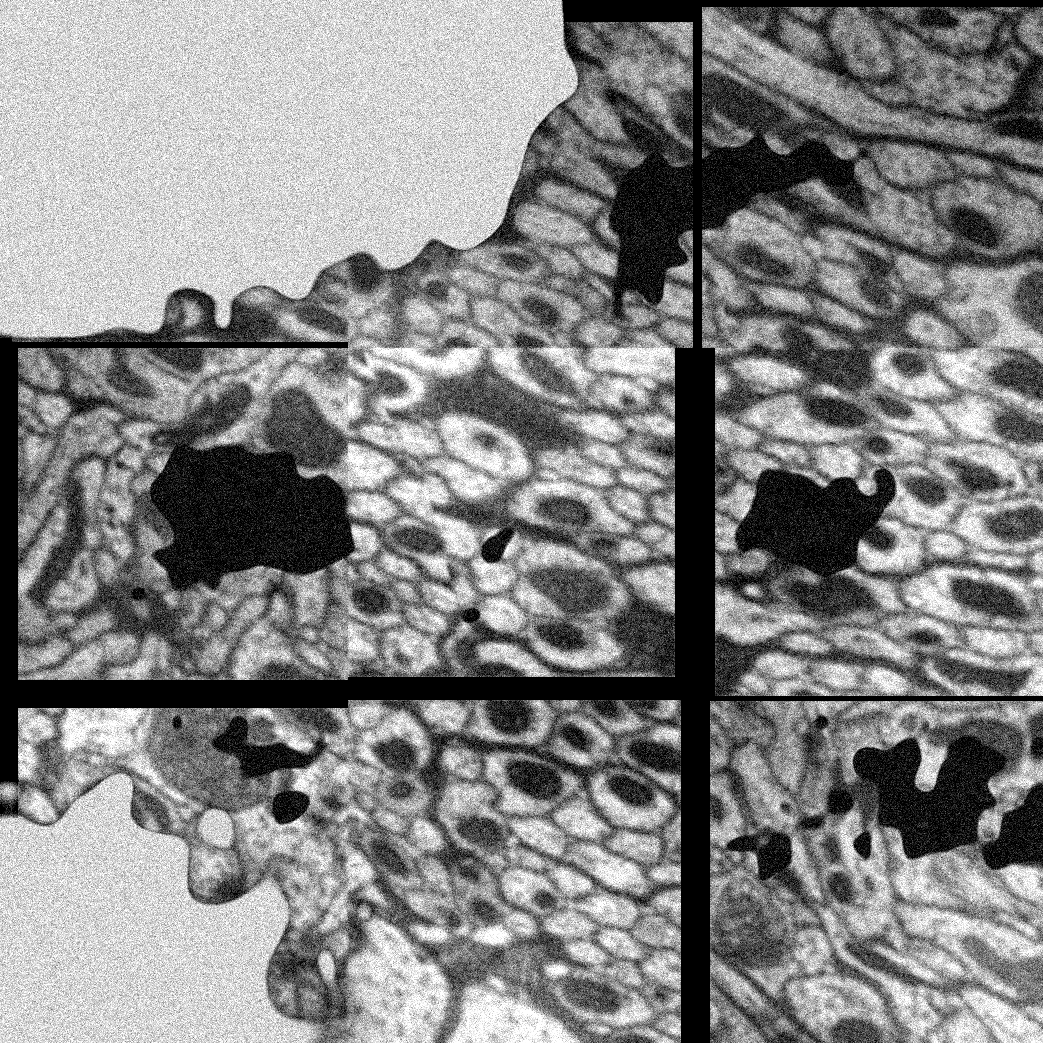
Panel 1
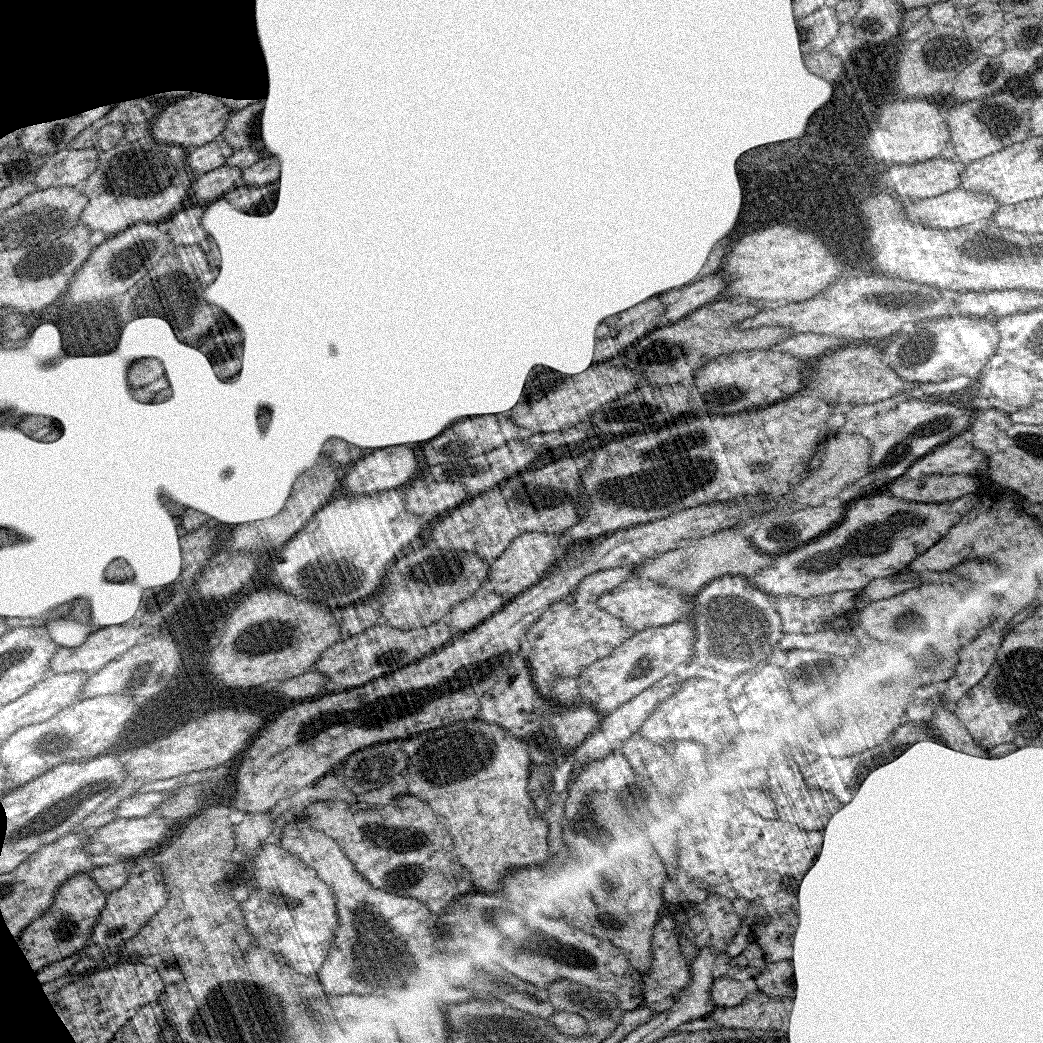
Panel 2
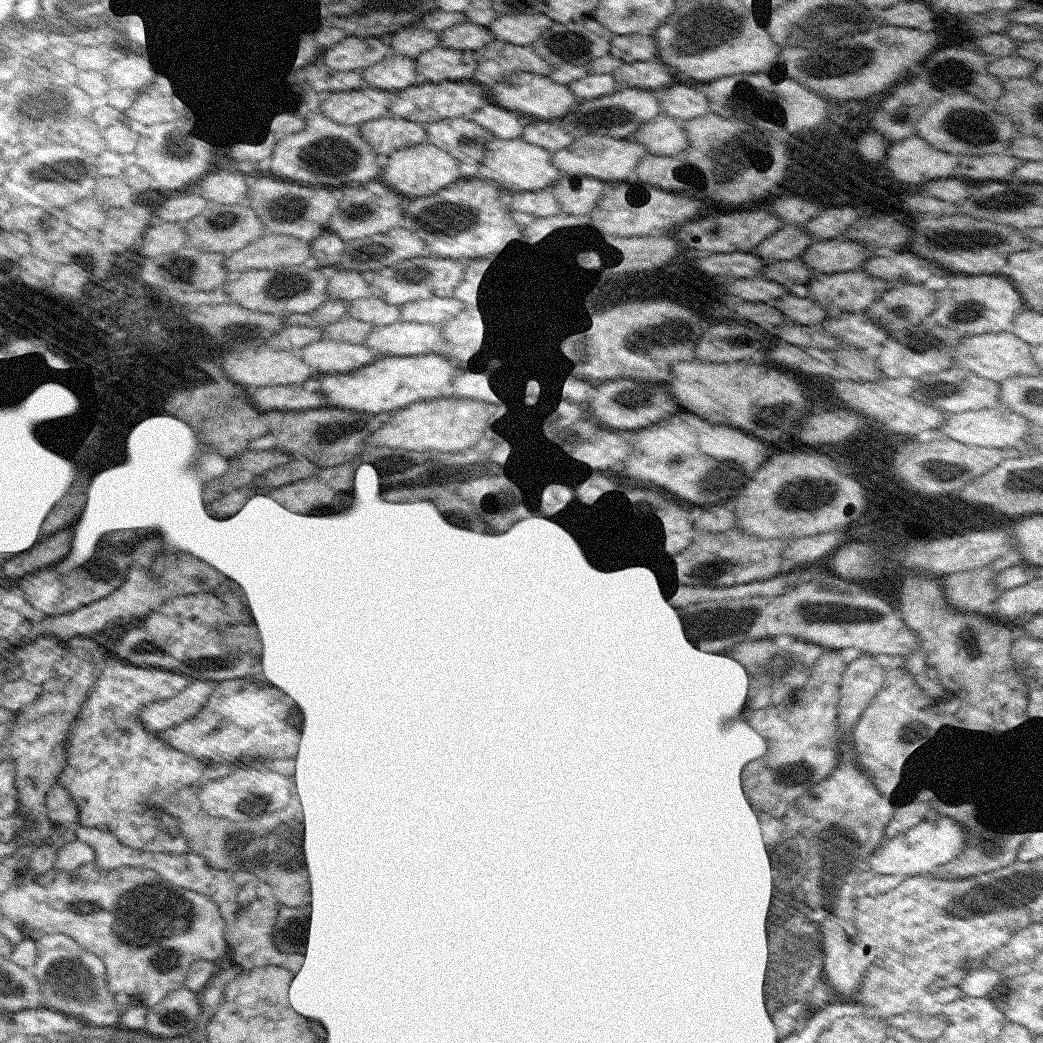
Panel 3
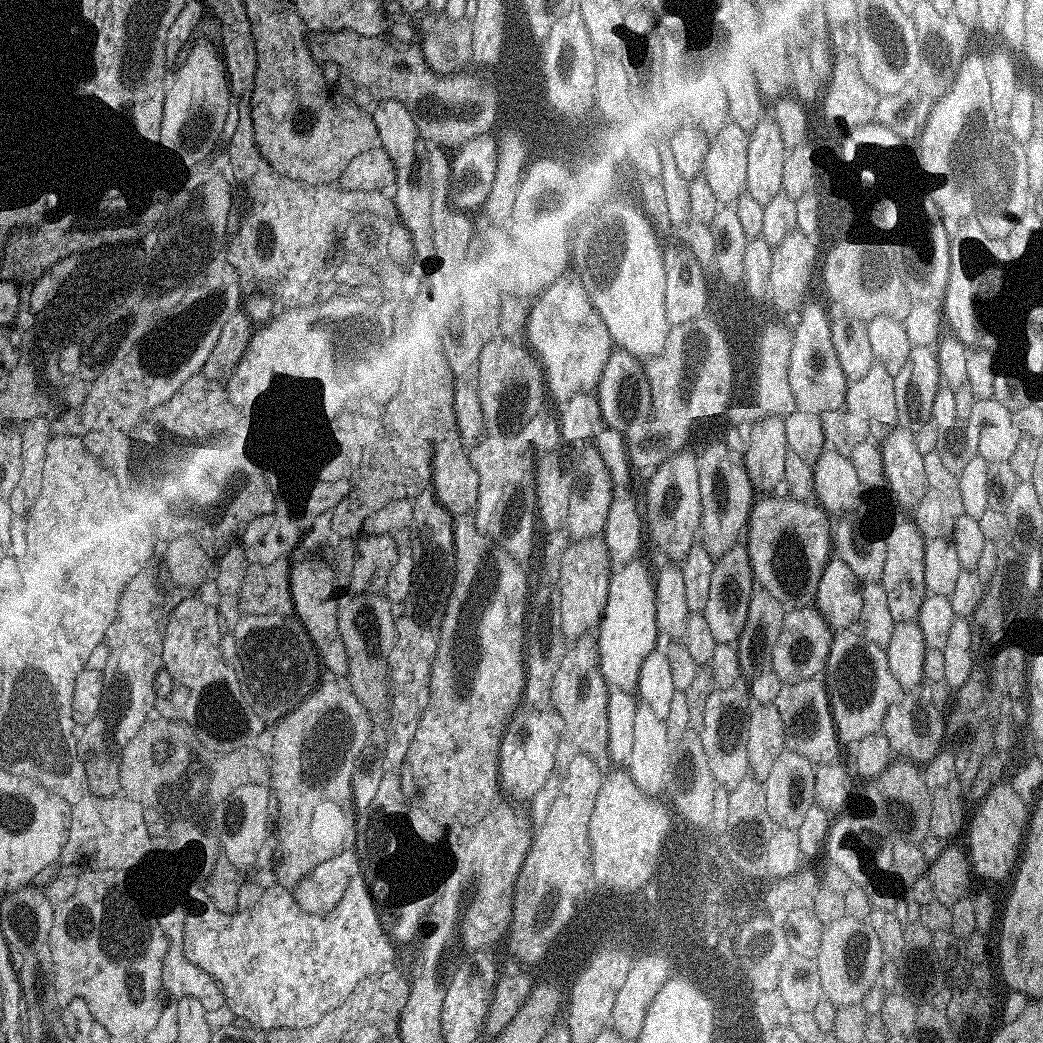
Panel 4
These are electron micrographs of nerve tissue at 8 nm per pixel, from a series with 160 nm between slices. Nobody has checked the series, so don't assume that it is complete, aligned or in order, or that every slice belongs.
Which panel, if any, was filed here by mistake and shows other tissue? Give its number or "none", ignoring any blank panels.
none

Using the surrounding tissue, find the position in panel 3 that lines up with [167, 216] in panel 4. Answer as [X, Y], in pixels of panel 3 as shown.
[826, 875]

